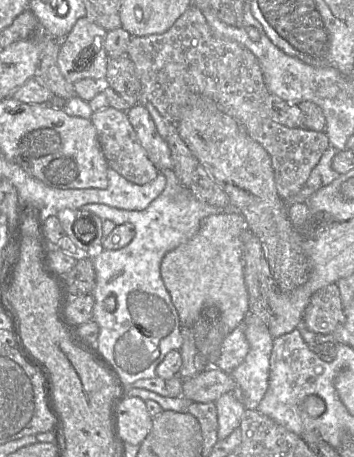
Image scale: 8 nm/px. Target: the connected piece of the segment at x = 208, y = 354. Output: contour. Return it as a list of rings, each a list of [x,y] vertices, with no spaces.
[[[238,211],[210,215],[201,221],[198,232],[168,252],[160,265],[162,279],[177,309],[181,326],[193,327],[205,307],[216,306],[220,311],[219,323],[210,329],[198,347],[209,366],[220,357],[223,340],[244,320],[248,312],[241,241],[246,228],[245,219]]]

